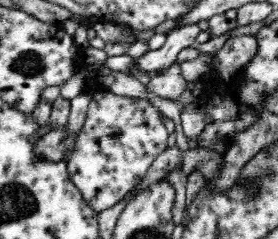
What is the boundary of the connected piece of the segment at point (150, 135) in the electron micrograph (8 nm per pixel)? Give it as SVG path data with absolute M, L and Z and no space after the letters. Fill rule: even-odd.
M99 83L93 84L92 88L97 89L97 94L93 95L93 101L89 103L84 127L75 140L75 149L66 161L66 168L69 178L79 189L87 205L99 213L117 205L129 191L141 182L147 169L155 161L155 157L167 148L170 135L162 117L157 114L157 107L154 107L149 101L141 101L136 98L133 101L131 97L113 94L107 87L101 86Z

